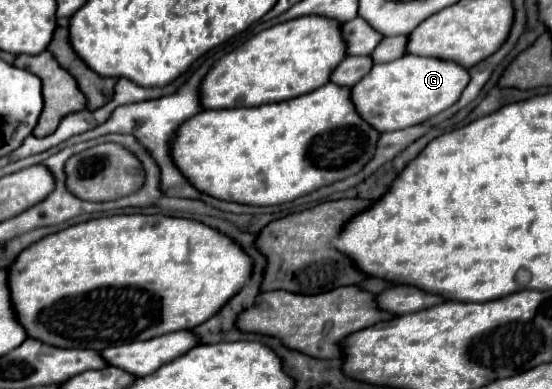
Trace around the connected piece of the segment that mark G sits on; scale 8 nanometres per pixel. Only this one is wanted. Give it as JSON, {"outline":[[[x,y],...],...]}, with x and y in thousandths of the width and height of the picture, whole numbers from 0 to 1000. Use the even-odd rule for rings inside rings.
{"outline":[[[739,139],[710,159],[678,165],[674,185],[638,226],[638,262],[652,298],[685,329],[685,339],[710,339],[772,314],[815,278],[844,221],[848,180],[830,159]]]}

